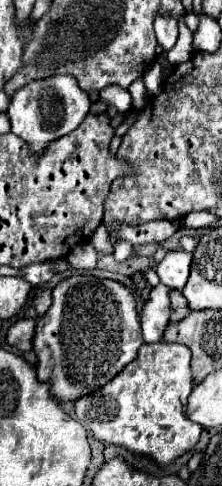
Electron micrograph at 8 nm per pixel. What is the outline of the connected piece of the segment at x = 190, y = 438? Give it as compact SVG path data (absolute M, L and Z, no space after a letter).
M164 340L156 344L144 344L136 362L130 362L112 382L108 382L108 386L76 400L76 418L100 442L120 444L134 454L150 456L158 464L170 464L174 458L194 448L202 432L202 426L186 416L186 400L192 386L194 382L190 372L190 350L186 346L168 344Z

